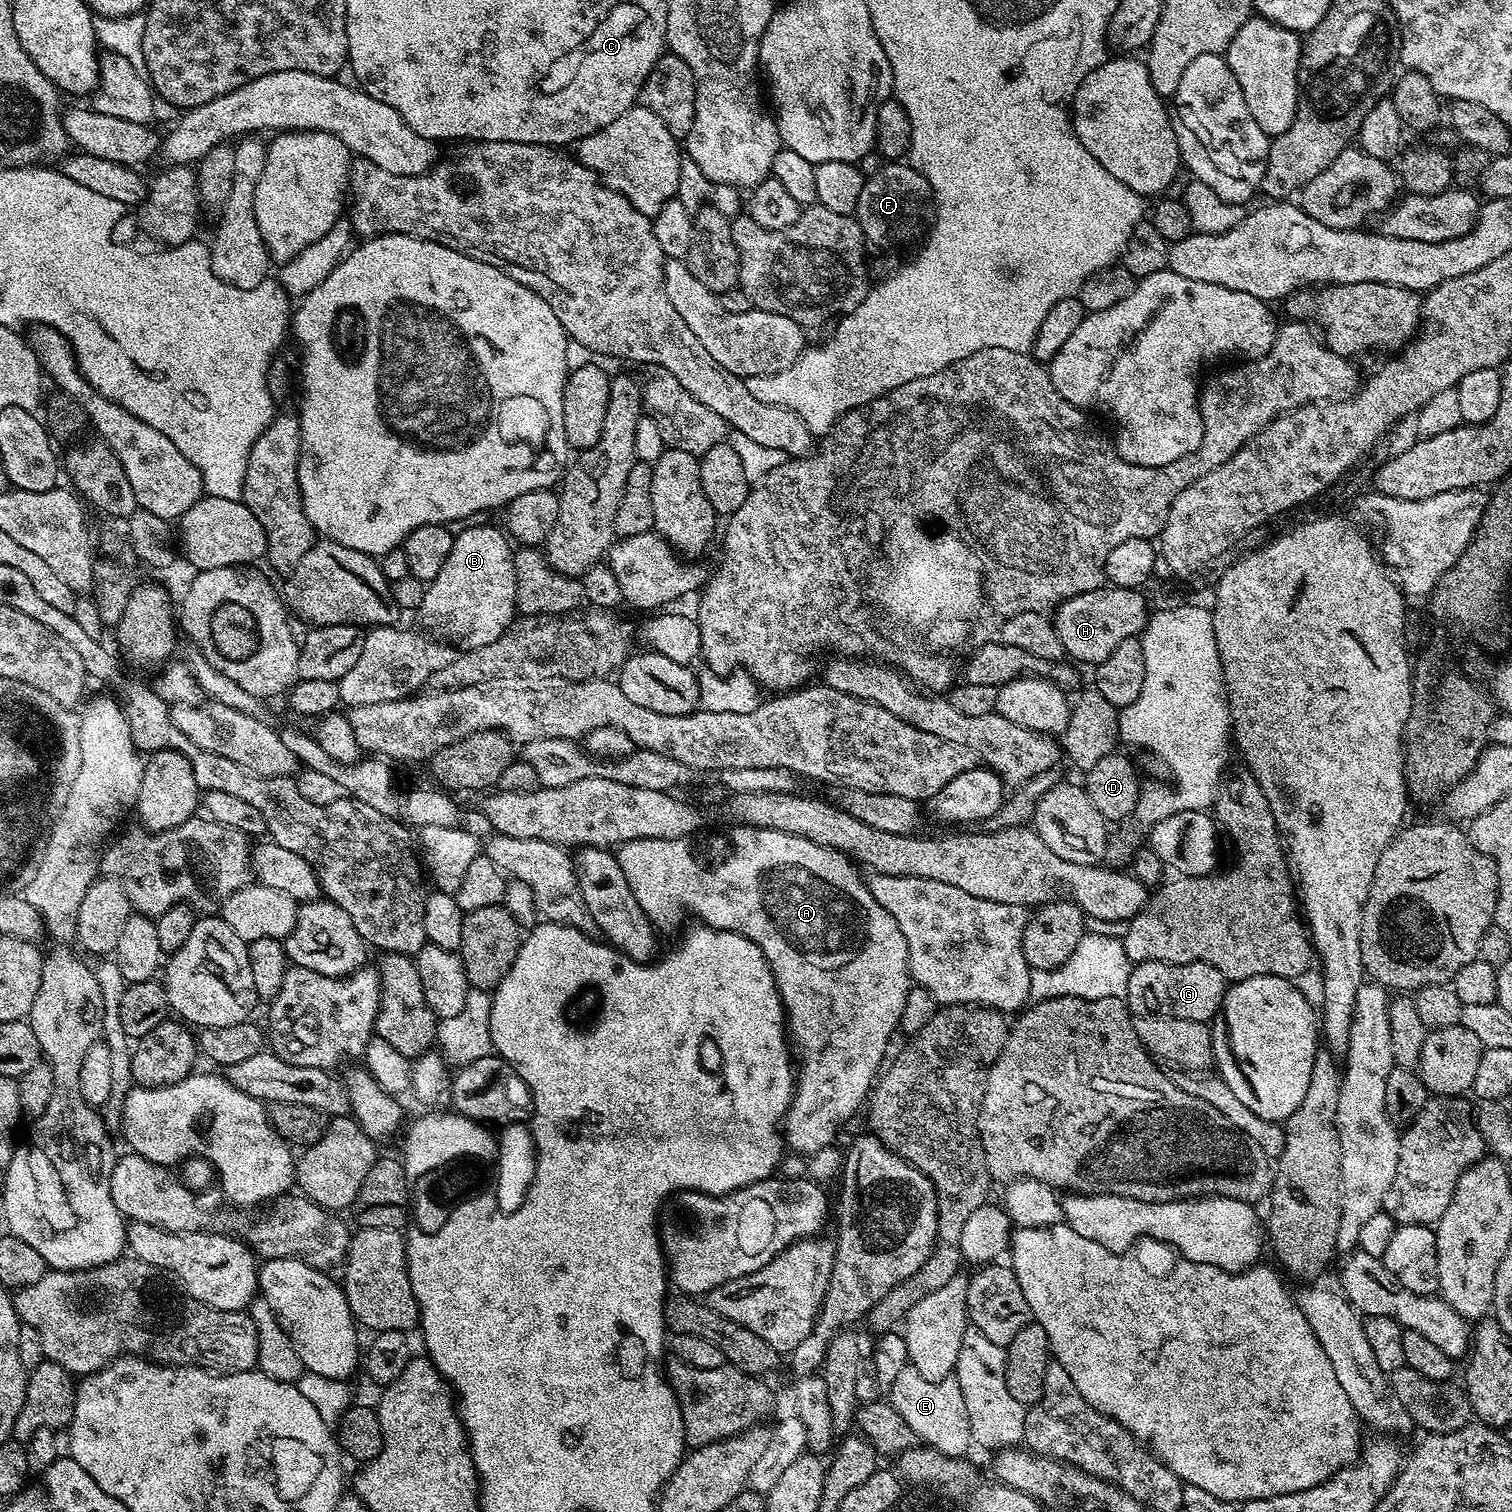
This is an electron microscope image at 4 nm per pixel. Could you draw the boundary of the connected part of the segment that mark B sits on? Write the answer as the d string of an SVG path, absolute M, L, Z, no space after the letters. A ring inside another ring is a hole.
M486 524L470 526L453 537L450 555L438 577L429 581L418 609L425 633L458 646L461 651L490 645L518 614L514 552L507 535L497 528Z

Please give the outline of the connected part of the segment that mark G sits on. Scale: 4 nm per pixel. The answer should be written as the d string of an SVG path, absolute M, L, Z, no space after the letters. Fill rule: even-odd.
M1140 960L1132 969L1123 999L1133 1017L1165 1016L1208 1022L1223 1008L1229 987L1229 981L1206 962Z

